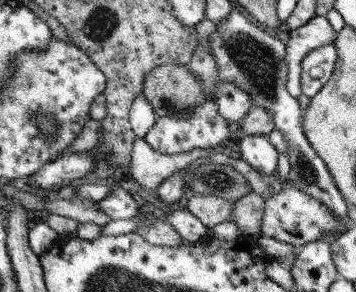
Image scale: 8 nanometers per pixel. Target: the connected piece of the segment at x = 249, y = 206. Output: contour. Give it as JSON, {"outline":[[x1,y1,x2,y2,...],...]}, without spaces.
{"outline":[[253,190,233,202,230,220,238,224,242,238,256,241,261,236,262,217,265,215,265,198]]}

